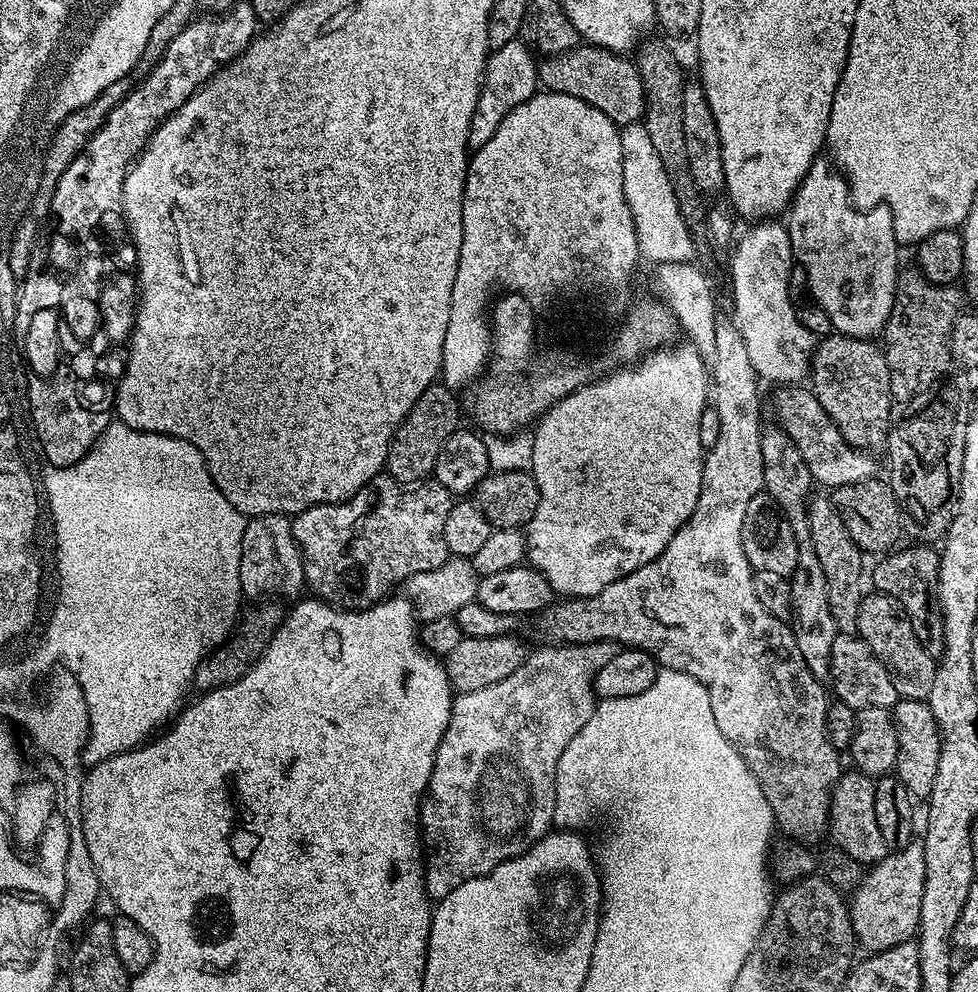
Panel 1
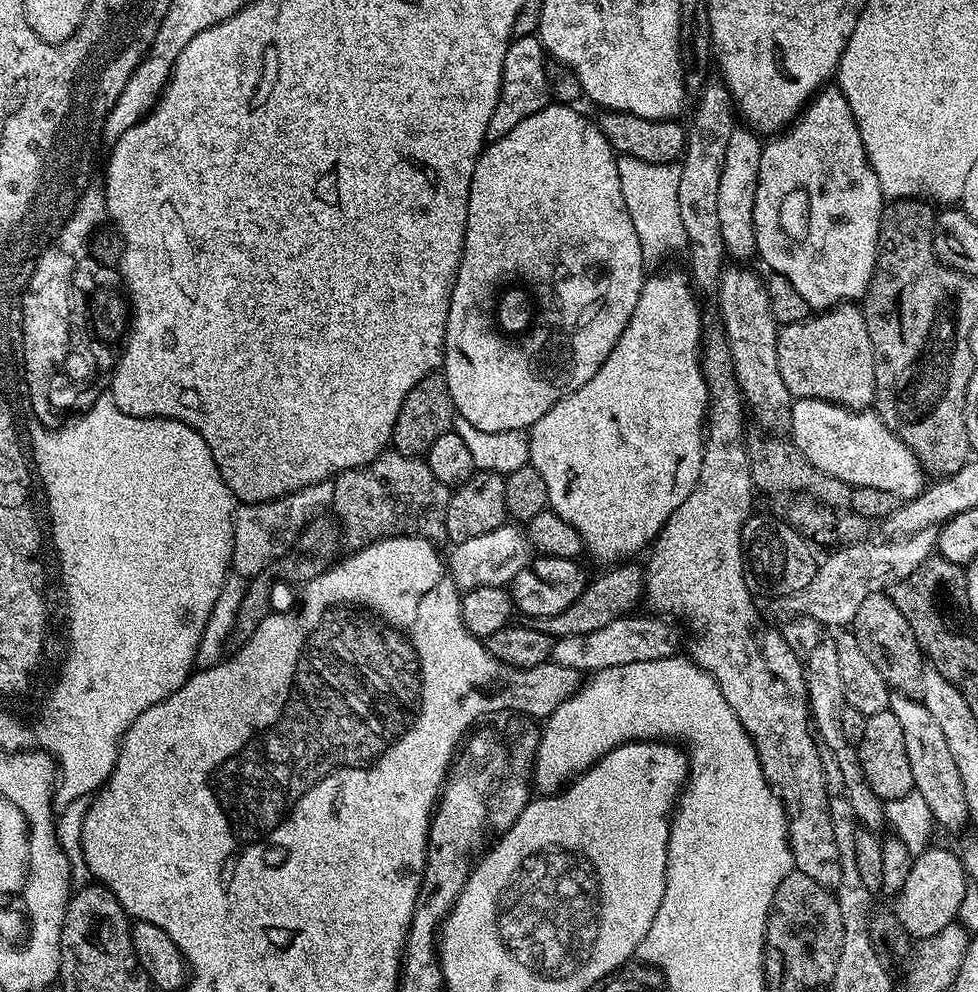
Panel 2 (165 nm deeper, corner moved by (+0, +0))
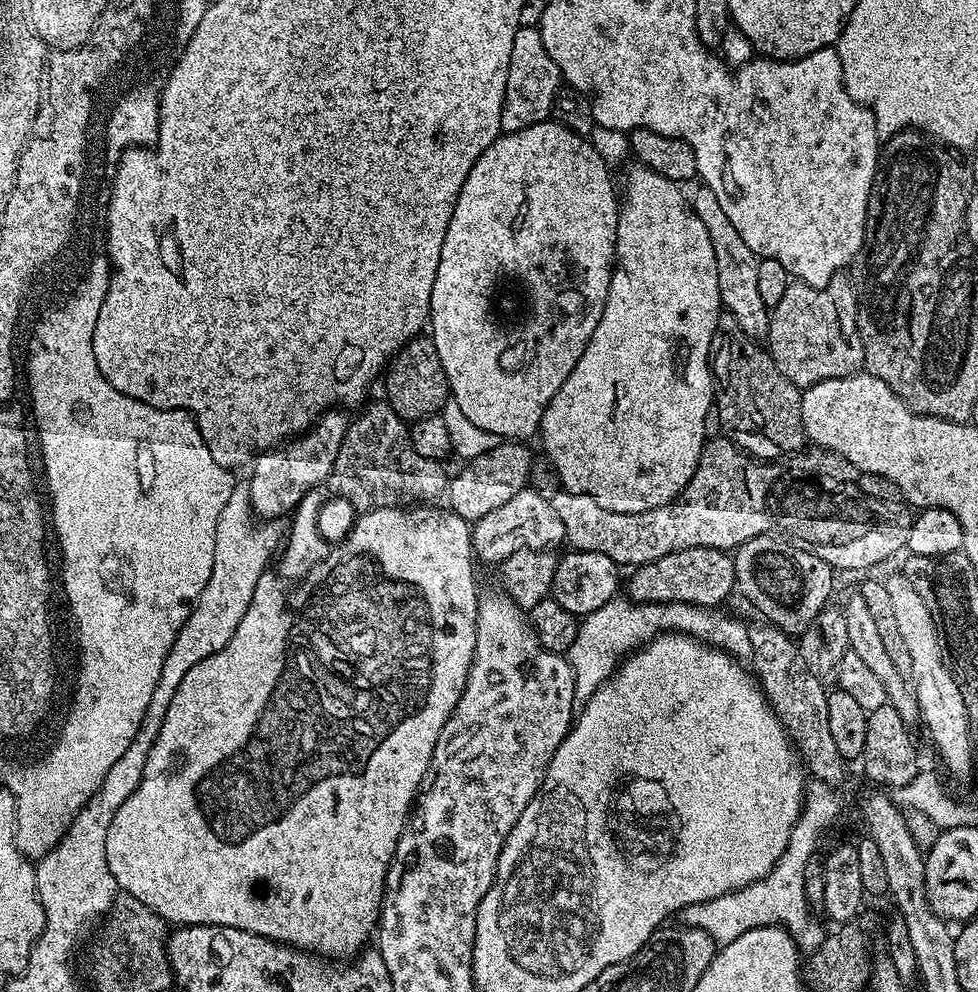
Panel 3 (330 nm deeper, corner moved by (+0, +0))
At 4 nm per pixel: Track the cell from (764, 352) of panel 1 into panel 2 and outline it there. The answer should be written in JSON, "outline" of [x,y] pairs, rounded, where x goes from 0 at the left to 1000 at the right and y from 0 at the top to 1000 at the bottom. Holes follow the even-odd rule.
{"outline":[[[766,128],[749,129],[742,147],[738,180],[734,183],[734,224],[738,228],[741,253],[748,259],[763,260],[773,251],[770,214],[771,198],[774,195],[775,168],[778,167],[780,144],[776,136]]]}

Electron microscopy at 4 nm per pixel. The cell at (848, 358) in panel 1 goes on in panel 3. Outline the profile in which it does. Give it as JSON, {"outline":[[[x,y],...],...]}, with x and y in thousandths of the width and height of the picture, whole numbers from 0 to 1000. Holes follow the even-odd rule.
{"outline":[[[856,280],[839,290],[817,284],[807,285],[804,296],[800,296],[796,308],[787,311],[785,321],[783,350],[791,361],[791,369],[796,369],[796,373],[820,393],[849,381],[870,379],[880,374],[883,366],[883,346],[875,320],[876,309],[875,292],[870,281]]]}

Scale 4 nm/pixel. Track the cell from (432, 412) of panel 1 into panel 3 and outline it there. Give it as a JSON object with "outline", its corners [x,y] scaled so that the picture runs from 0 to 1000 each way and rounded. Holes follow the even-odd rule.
{"outline":[[[441,338],[424,339],[401,360],[395,372],[395,378],[392,380],[392,387],[397,394],[395,396],[397,408],[414,425],[430,423],[437,419],[447,418],[451,414],[453,407],[460,399],[458,379],[452,373],[452,365],[448,361],[448,353],[444,349]]]}

